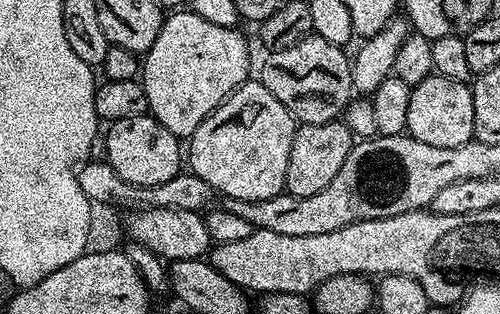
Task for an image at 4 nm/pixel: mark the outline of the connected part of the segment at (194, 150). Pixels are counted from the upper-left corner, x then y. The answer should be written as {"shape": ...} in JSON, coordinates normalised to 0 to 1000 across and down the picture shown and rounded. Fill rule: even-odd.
{"shape":[[[518,252],[480,271],[432,354],[396,401],[372,459],[372,510],[382,545],[434,615],[468,637],[538,637],[570,608],[580,478],[588,465],[594,385],[532,287]]]}

